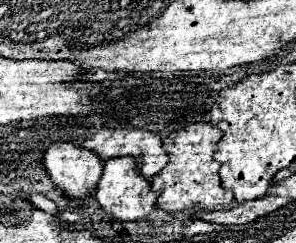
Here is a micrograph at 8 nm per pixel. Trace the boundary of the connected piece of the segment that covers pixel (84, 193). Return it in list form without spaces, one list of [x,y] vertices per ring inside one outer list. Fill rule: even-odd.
[[[69,142],[51,144],[45,152],[43,166],[65,198],[85,200],[95,194],[97,182],[103,174],[103,162],[89,150],[77,148]]]

